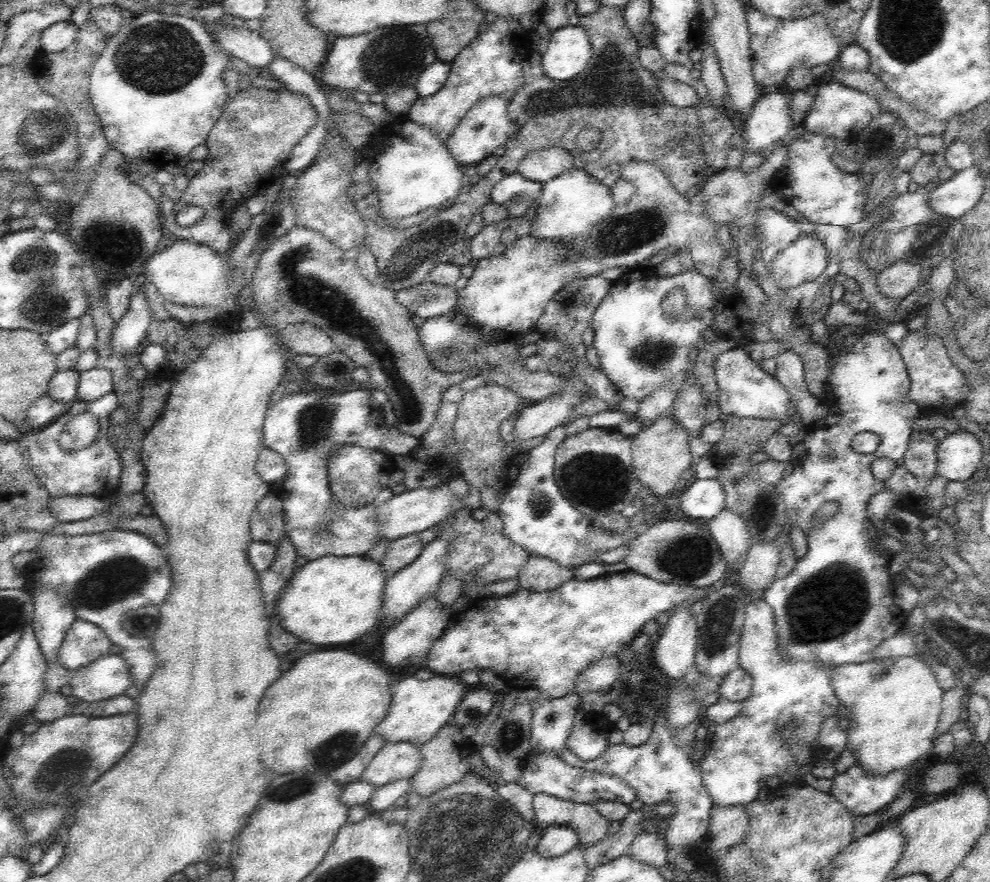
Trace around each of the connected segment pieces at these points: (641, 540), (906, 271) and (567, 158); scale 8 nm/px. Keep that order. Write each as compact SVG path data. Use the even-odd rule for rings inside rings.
M662 520L649 526L637 536L627 550L623 562L628 570L639 572L656 580L674 584L690 584L703 590L716 580L726 576L727 562L708 528L700 528L694 522L684 520Z
M906 261L892 263L877 276L878 291L889 299L903 299L921 285L920 271L918 264Z
M559 146L528 152L516 172L528 180L545 183L573 168L573 156Z

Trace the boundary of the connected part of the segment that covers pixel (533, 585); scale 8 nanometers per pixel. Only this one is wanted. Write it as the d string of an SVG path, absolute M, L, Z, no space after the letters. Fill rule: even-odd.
M531 556L519 572L519 588L534 592L556 590L568 580L574 578L574 569L564 568L546 557Z

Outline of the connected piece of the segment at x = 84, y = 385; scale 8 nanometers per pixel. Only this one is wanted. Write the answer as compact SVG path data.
M95 367L80 373L76 399L92 402L114 391L112 374L101 367Z

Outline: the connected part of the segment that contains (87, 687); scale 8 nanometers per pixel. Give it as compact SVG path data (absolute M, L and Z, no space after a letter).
M109 654L76 669L70 674L68 683L79 703L114 698L133 685L126 661L121 656Z

